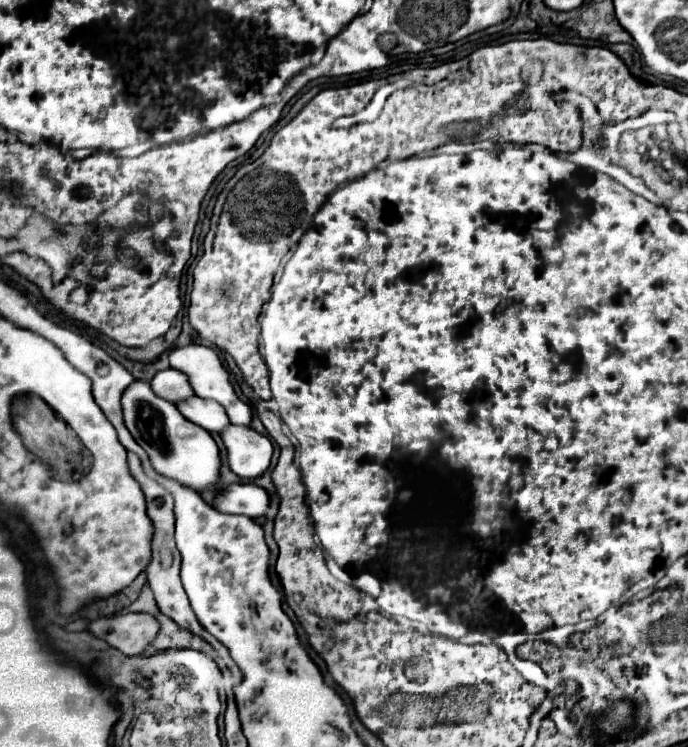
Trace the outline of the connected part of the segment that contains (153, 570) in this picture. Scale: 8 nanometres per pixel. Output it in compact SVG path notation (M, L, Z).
M128 452L128 466L130 466L130 472L132 476L138 480L144 496L146 496L146 512L148 512L148 518L152 520L154 524L154 538L152 538L152 560L148 564L148 584L154 592L154 598L158 602L158 608L162 614L166 614L168 618L172 618L178 626L198 634L200 638L204 638L206 642L210 642L210 634L206 632L204 626L198 624L192 608L190 608L190 602L188 602L188 596L182 588L182 582L180 582L180 552L174 544L174 512L172 512L172 496L160 486L160 484L154 484L154 480L150 480L144 472L142 472L142 466L140 466L140 460L138 456L134 456L132 452Z

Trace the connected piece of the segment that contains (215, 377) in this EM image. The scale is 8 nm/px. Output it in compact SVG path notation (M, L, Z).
M196 344L184 346L184 348L172 348L172 350L170 350L170 366L172 366L174 370L184 372L184 374L188 376L188 382L190 382L190 386L194 388L196 396L206 398L206 400L216 400L220 406L224 406L224 410L226 410L226 414L228 414L228 418L230 418L232 424L250 426L252 410L250 410L250 406L248 406L246 402L242 402L242 400L236 396L236 392L234 392L234 388L232 388L232 384L230 384L228 372L224 370L218 354L216 354L212 348L208 348L208 346L196 346Z

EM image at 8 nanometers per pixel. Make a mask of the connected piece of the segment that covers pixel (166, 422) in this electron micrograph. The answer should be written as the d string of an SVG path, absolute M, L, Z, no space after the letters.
M136 380L126 388L122 396L122 410L130 434L146 450L158 474L172 478L198 494L208 488L216 488L220 480L222 462L220 462L220 450L210 432L198 428L196 424L190 424L174 404L158 400L158 396L150 392L150 384L142 380Z

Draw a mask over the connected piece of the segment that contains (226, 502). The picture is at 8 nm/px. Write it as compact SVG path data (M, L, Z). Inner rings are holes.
M232 484L214 498L214 508L224 514L242 514L260 518L268 512L270 496L256 484Z

